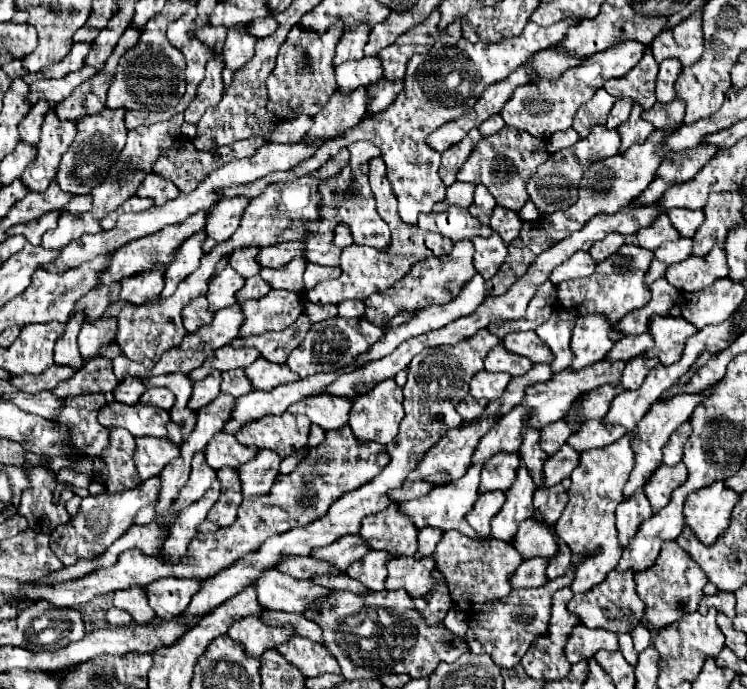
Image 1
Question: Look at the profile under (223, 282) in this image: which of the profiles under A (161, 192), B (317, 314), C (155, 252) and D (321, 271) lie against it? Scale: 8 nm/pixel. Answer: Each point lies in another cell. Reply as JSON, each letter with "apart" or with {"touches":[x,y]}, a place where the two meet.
{"A":"apart","B":"apart","C":"apart","D":"apart"}

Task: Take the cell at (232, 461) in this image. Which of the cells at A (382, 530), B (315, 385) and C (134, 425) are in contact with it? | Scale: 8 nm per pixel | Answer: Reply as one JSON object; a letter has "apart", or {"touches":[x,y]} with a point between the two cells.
{"A":"apart","B":{"touches":[226,435]},"C":"apart"}

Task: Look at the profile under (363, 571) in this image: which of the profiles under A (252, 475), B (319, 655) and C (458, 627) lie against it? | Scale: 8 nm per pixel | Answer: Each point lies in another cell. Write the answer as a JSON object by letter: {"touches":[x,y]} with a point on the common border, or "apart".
{"A":"apart","B":"apart","C":"apart"}

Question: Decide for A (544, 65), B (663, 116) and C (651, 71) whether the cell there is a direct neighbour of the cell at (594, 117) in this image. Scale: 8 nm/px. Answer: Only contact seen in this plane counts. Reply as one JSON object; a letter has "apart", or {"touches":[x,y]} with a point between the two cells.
{"A":"apart","B":"apart","C":{"touches":[609,93]}}

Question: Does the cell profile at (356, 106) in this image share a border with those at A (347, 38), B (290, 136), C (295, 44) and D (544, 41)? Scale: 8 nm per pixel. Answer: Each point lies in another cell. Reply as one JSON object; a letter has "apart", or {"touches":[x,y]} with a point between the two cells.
{"A":"apart","B":{"touches":[310,128]},"C":{"touches":[325,103]},"D":{"touches":[351,127]}}

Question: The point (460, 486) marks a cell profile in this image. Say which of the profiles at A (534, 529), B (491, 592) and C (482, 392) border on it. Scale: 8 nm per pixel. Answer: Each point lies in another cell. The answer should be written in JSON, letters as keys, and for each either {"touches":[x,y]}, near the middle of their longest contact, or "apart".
{"A":"apart","B":{"touches":[461,532]},"C":"apart"}

